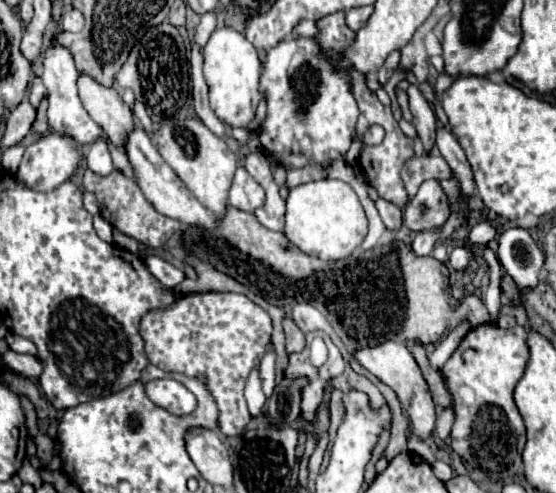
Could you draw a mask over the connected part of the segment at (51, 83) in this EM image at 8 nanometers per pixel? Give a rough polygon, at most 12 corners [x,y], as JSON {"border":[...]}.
{"border":[[50,44],[42,80],[48,124],[78,144],[104,138],[113,165],[132,178],[126,154],[82,108],[70,50]]}

